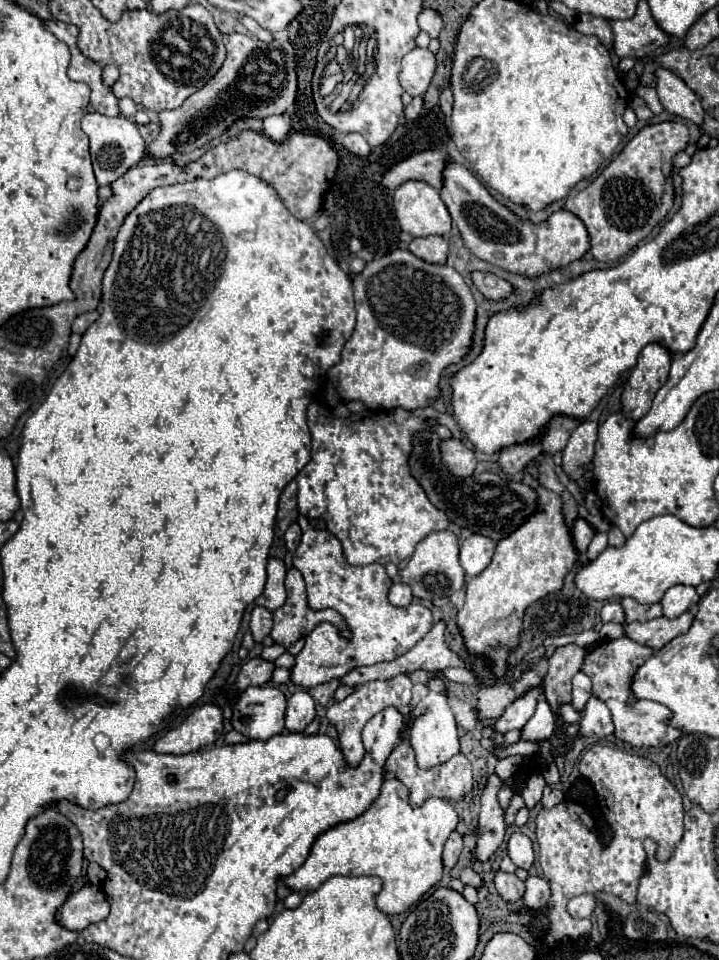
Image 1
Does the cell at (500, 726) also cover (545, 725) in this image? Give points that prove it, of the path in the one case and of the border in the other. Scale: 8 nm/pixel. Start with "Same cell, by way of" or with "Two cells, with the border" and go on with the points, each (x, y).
Two cells, with the border (522, 731), (525, 724), (533, 717), (538, 697), (542, 695)

